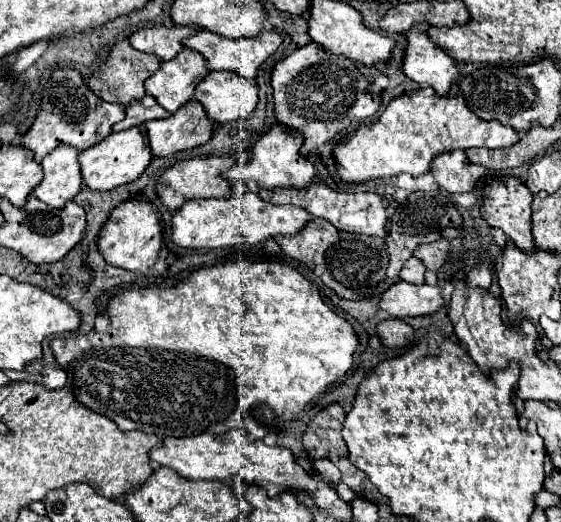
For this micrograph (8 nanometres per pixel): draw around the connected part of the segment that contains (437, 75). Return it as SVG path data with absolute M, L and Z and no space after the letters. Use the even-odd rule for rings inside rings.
M419 23L415 29L405 33L407 49L403 73L417 83L431 85L435 93L447 95L451 85L459 79L457 63L443 49L439 49L439 45L433 45L427 29L427 23Z

